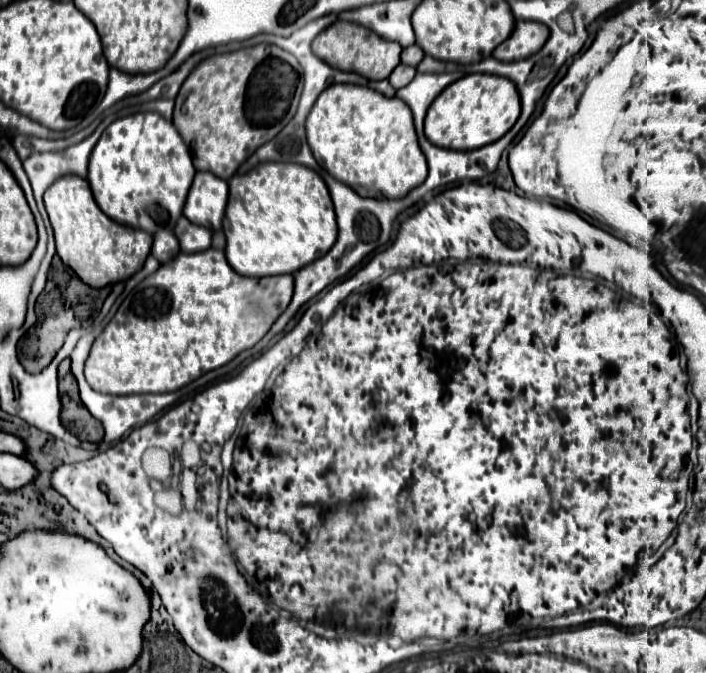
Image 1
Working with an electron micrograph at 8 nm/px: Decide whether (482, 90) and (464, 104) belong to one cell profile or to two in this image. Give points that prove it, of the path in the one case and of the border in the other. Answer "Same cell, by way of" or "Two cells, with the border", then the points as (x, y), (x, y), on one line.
Same cell, by way of (476, 93)

